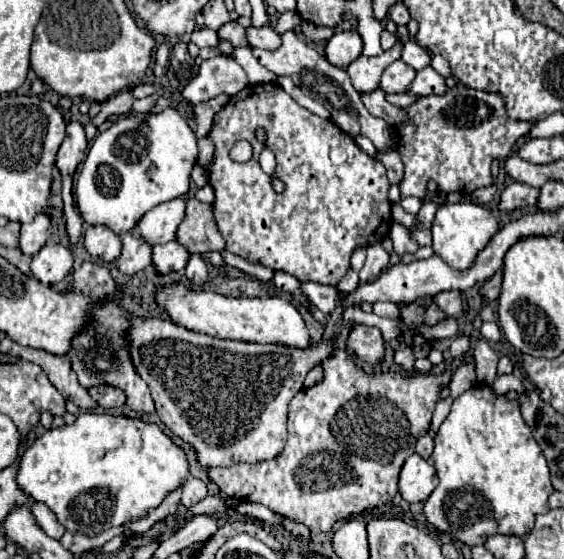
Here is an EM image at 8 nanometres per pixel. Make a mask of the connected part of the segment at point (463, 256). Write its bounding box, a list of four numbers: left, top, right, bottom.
[431,202,499,270]

